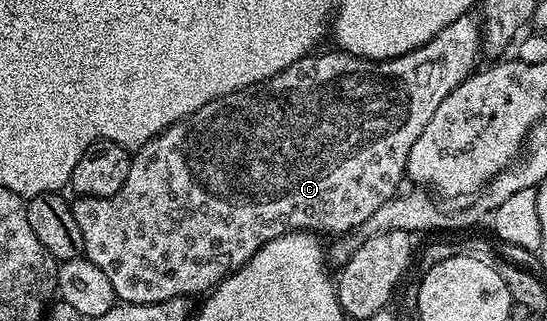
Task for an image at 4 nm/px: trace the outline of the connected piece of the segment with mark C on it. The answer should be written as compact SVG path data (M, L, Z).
M474 16L459 17L453 23L449 23L449 27L445 27L437 35L433 35L433 39L429 39L429 43L425 43L421 47L417 47L413 51L409 51L400 57L393 59L385 59L384 61L367 61L363 57L354 57L351 53L342 51L334 51L335 53L319 53L308 55L297 59L297 63L293 63L289 67L285 67L285 71L281 71L277 75L273 75L269 79L259 81L255 85L250 85L244 89L233 91L224 97L213 99L209 103L205 103L205 107L201 107L197 112L189 114L185 119L181 119L177 123L173 123L165 131L161 131L153 139L149 139L149 143L145 143L140 149L134 150L131 166L129 167L129 175L125 175L125 183L121 183L121 191L117 191L117 195L112 197L81 197L76 196L71 201L71 210L73 211L73 219L77 219L77 227L81 227L81 239L83 240L83 252L88 261L97 263L97 267L101 267L101 271L105 271L105 275L109 278L109 283L113 283L113 291L116 298L123 303L161 303L165 299L173 299L174 297L191 297L206 294L223 282L226 277L231 277L238 269L244 265L249 259L253 259L253 255L265 243L269 243L273 239L277 239L286 233L301 233L304 231L314 231L316 234L335 233L331 235L346 235L365 223L365 219L369 219L369 215L373 215L373 211L377 211L377 207L381 207L381 203L385 203L391 197L396 196L400 192L401 186L404 184L405 172L407 169L407 159L409 157L409 147L413 147L413 143L417 143L417 135L421 135L421 131L425 131L425 123L429 123L429 119L433 119L433 111L437 111L437 107L441 107L441 103L445 99L445 95L449 95L457 88L466 77L471 76L476 68L475 60L481 56L481 38L480 38L480 22Z

